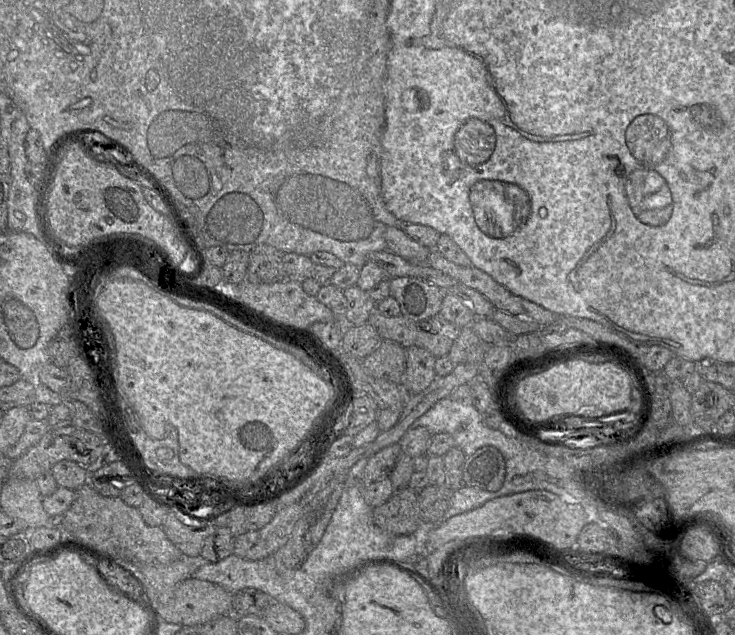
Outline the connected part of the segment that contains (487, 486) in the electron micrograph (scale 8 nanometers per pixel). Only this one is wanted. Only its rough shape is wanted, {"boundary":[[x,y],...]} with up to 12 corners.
{"boundary":[[485,446],[466,457],[465,485],[494,492],[503,486],[505,461]]}

